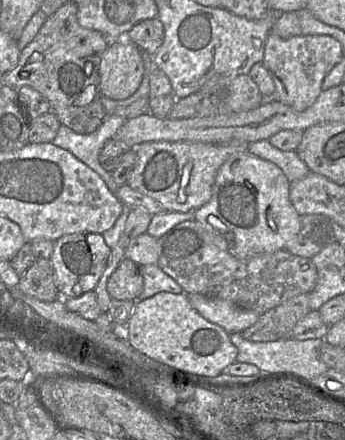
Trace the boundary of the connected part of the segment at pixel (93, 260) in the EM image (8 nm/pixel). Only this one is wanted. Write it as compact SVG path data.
M98 233L69 234L57 239L49 260L60 296L77 298L86 292L93 291L106 268L110 251L102 234Z

